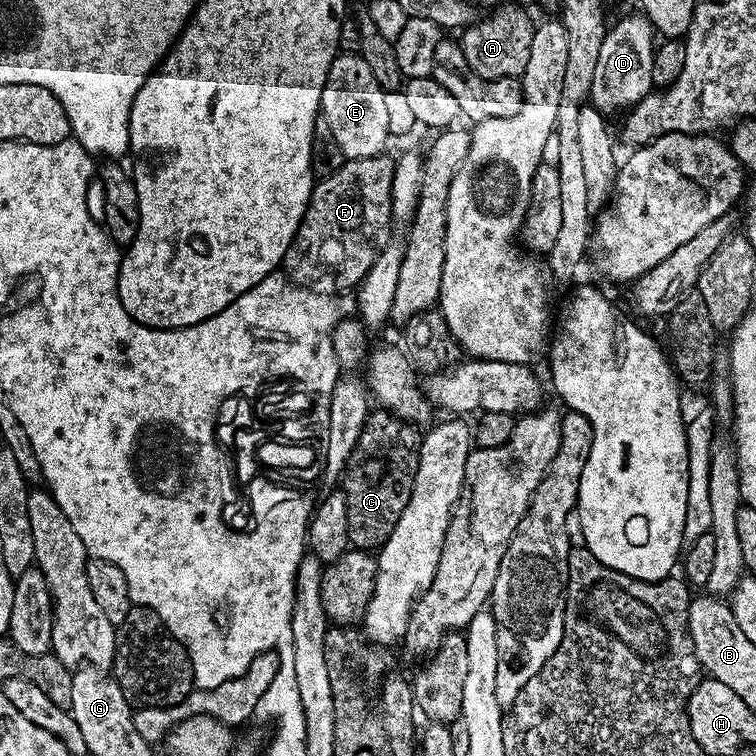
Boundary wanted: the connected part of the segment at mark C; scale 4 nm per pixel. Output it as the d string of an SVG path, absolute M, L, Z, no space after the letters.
M387 410L377 411L369 411L342 477L348 543L356 550L379 550L386 538L394 534L394 526L398 526L406 502L410 502L420 457L421 437L417 429Z

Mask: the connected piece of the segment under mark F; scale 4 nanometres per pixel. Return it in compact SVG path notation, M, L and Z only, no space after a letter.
M388 154L357 160L345 159L343 166L334 174L330 174L330 178L315 181L312 200L298 226L294 242L284 255L282 268L287 279L297 286L320 286L324 280L325 268L326 271L332 272L338 287L352 290L359 285L370 268L374 266L380 252L393 239L392 188L395 169L395 159L388 157Z

